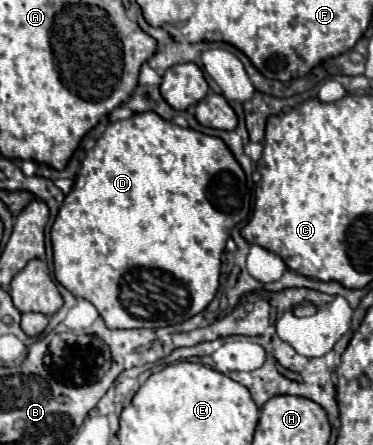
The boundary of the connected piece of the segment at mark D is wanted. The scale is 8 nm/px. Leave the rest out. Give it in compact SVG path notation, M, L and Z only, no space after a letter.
M154 111L136 113L130 119L108 123L102 137L96 141L94 149L86 155L82 161L82 167L78 171L78 177L74 181L72 191L64 197L64 203L60 205L60 211L56 215L56 221L50 231L52 249L54 249L54 277L58 283L62 283L74 297L82 297L90 301L100 317L104 319L108 329L142 329L142 327L166 327L182 323L200 311L206 309L206 305L212 301L212 297L218 291L218 279L220 279L220 265L222 265L222 253L226 247L226 241L230 237L230 229L236 225L236 217L232 211L248 211L250 203L246 199L246 177L240 167L240 163L234 159L232 151L226 147L226 143L220 137L204 135L194 129L178 127L172 121L162 119Z

